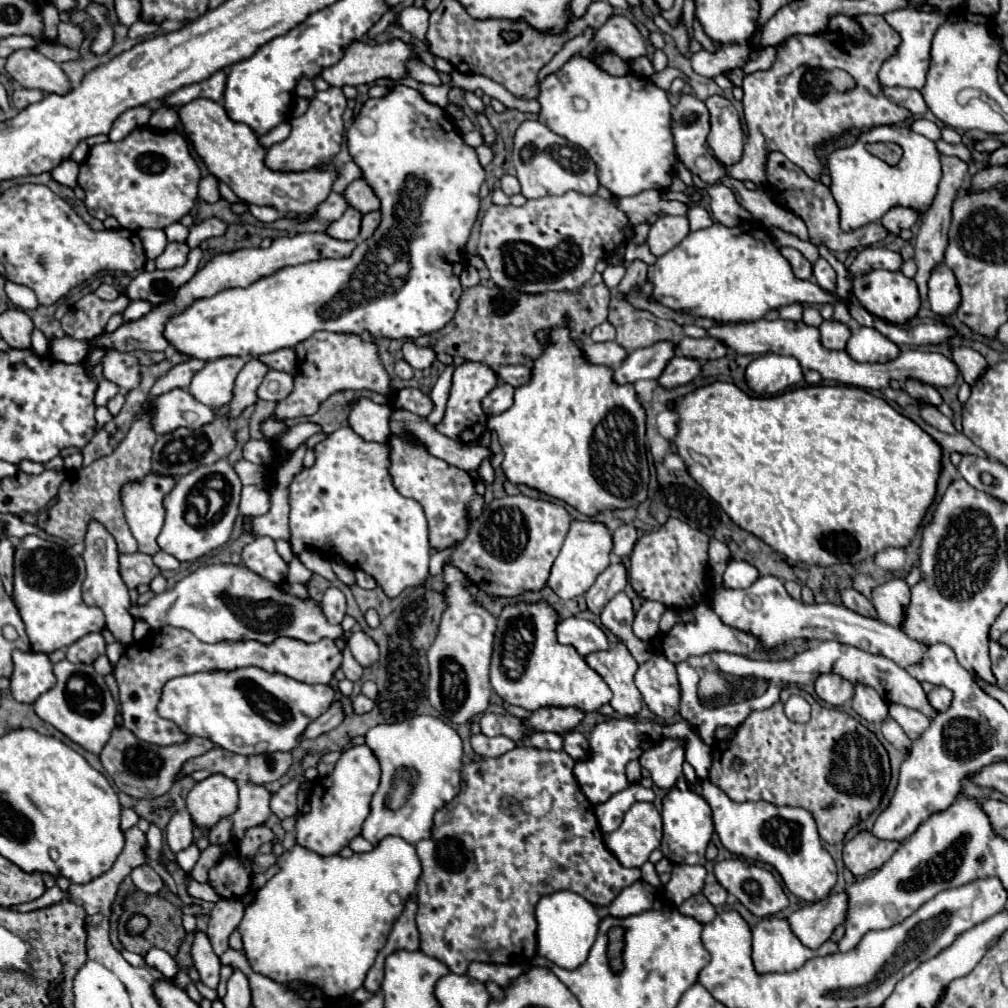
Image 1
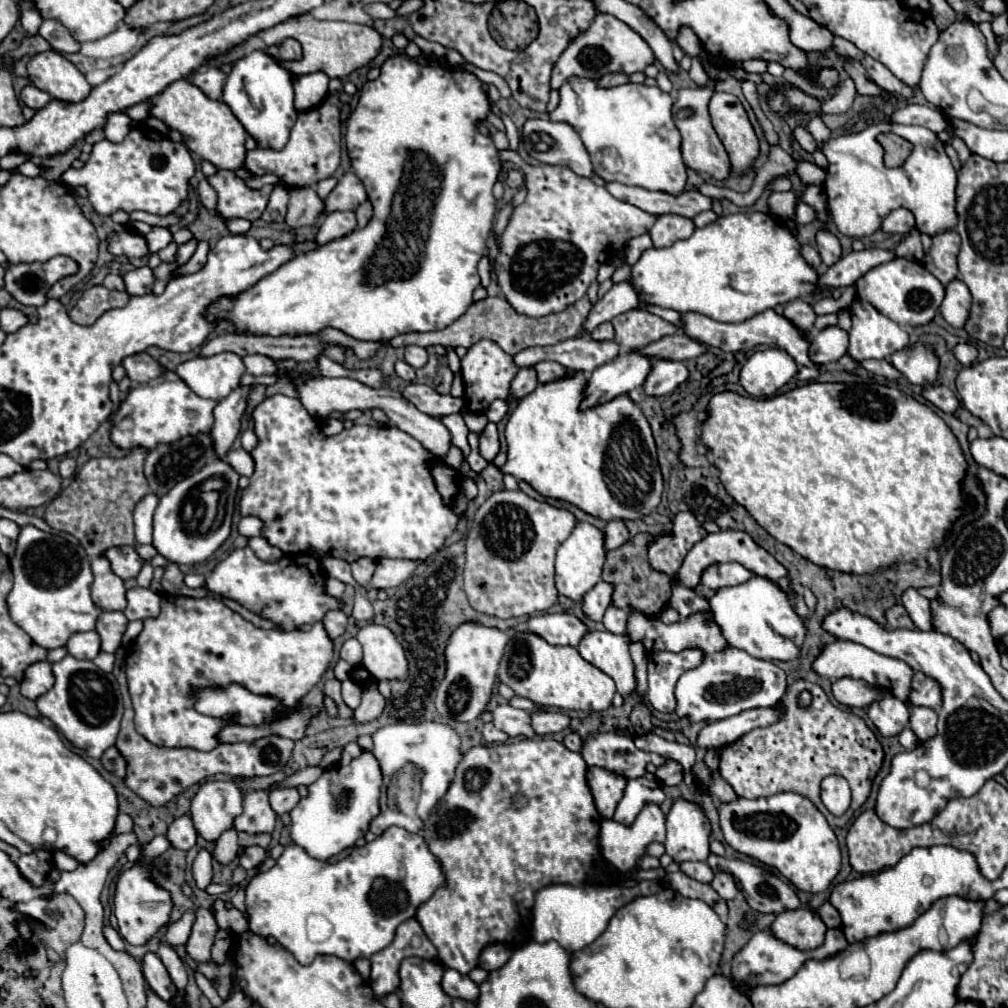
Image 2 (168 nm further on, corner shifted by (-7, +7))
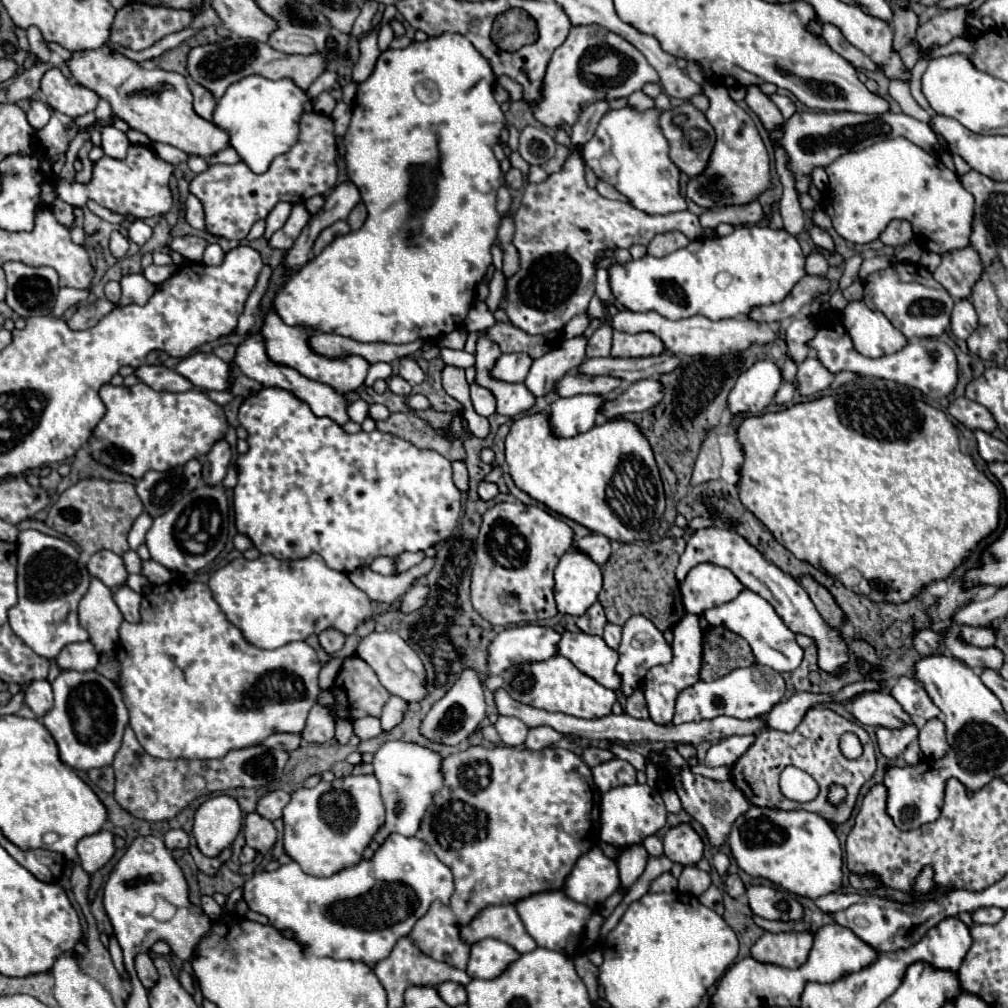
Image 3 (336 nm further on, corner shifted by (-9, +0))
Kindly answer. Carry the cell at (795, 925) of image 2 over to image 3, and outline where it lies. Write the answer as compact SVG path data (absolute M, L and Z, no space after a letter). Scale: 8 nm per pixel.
M763 933L751 947L749 957L759 963L773 963L787 969L797 969L807 961L813 945L811 933Z

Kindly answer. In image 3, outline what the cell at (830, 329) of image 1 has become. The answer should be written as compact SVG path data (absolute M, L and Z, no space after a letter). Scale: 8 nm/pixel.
M807 357L797 371L797 391L805 397L823 391L831 385L833 381L833 373L829 373L821 361L817 361L817 357Z

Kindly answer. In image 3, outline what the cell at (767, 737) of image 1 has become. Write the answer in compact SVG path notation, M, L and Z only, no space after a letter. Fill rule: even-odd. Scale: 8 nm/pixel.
M817 705L817 707L809 709L809 713L803 717L803 721L797 725L797 729L791 733L767 731L767 729L757 733L755 743L739 757L739 761L733 765L731 775L733 775L733 783L743 791L743 795L747 797L747 801L751 805L775 807L775 809L805 809L805 811L813 811L825 819L833 819L839 825L839 823L849 819L861 785L867 779L871 779L873 773L875 773L875 747L873 747L867 731L859 723L851 723L851 721L843 719L841 715L833 713L831 709ZM847 731L855 733L861 739L863 749L865 749L863 755L855 761L845 759L839 751L839 737ZM787 765L795 765L795 767L803 769L805 773L809 773L819 783L821 791L819 791L817 799L813 799L809 803L797 803L797 801L787 799L779 791L779 775ZM831 785L843 785L845 787L847 797L843 803L831 805L827 801L827 791Z

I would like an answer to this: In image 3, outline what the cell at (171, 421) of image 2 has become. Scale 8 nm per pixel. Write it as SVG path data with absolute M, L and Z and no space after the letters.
M143 381L131 387L107 383L99 389L99 397L107 413L93 429L89 453L97 463L133 479L141 479L147 471L169 471L207 455L213 443L221 441L229 429L223 407L197 389L167 393L155 391Z

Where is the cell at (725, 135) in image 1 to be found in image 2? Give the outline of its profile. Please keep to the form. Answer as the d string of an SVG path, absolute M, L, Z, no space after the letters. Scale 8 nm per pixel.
M715 92L709 102L709 112L713 128L729 154L733 172L743 174L759 154L759 142L743 104L733 94Z

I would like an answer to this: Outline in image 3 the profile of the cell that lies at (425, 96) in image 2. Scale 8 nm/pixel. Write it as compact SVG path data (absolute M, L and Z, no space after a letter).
M441 33L439 37L429 37L423 43L413 41L405 49L387 49L379 55L373 73L363 83L359 83L359 91L353 101L353 119L347 129L347 135L343 137L347 149L345 153L347 173L351 183L359 189L361 199L367 207L369 213L367 221L361 229L341 235L333 243L329 243L319 257L311 259L303 269L293 273L287 279L285 287L277 291L273 299L273 309L281 315L281 319L287 325L305 325L323 333L337 333L343 337L351 337L361 343L373 343L373 341L411 343L417 339L437 339L463 325L469 307L475 301L475 289L483 279L487 267L491 265L489 249L495 243L497 225L501 221L501 215L495 209L495 193L505 181L503 181L503 171L493 155L493 145L499 141L499 133L505 127L505 115L497 105L497 101L493 99L493 87L495 87L495 75L491 71L489 61L473 47L473 43L465 35L459 33Z

